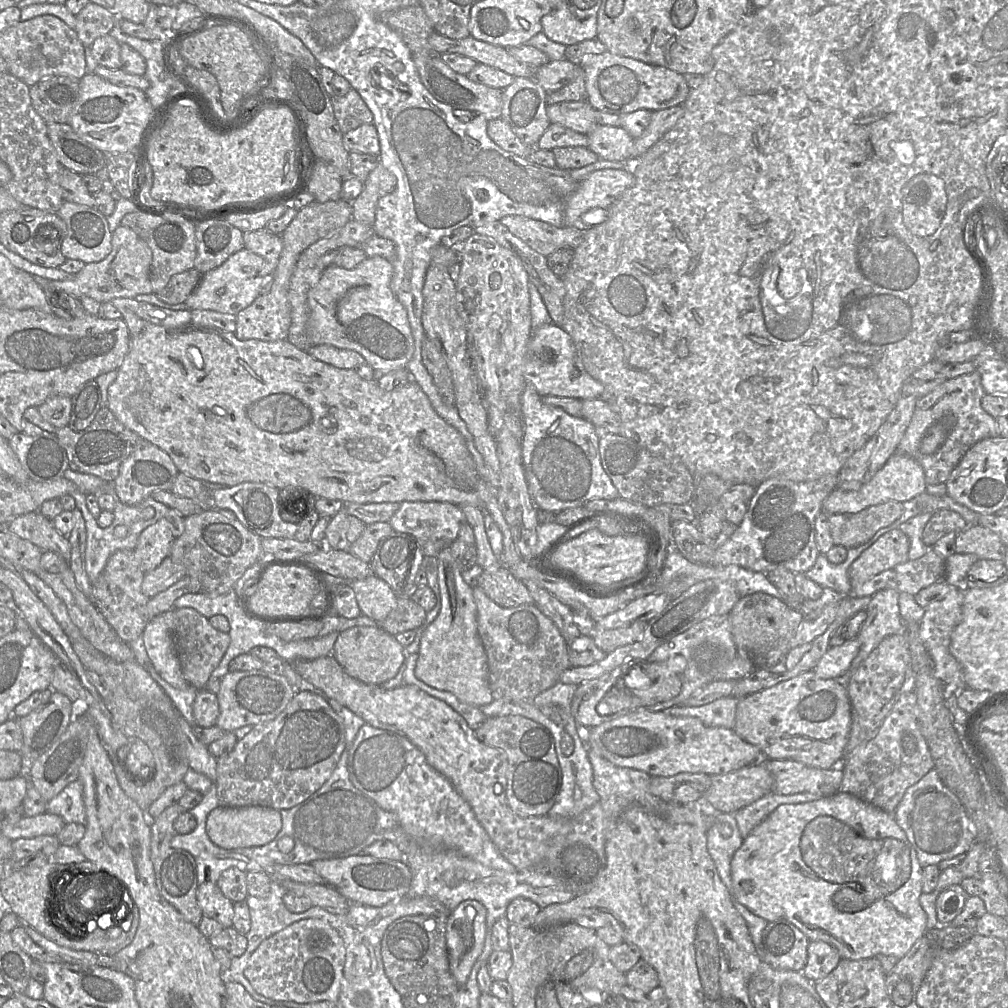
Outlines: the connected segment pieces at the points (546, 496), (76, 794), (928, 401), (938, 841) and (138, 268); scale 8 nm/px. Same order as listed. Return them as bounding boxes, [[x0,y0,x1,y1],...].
[[521,383,620,514],[46,780,86,824],[896,370,1000,485],[895,769,976,868],[33,226,152,304]]

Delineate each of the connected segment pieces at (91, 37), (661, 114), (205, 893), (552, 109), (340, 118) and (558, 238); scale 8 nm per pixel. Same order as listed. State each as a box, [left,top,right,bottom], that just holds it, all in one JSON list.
[[75,2,118,48],[634,105,684,157],[196,881,233,928],[547,101,598,135],[332,88,373,134],[499,215,583,257]]

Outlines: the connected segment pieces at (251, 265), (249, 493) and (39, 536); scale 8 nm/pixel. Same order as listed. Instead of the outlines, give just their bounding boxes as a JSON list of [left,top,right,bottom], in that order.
[[184,248,275,315],[212,482,298,538],[5,510,71,561]]

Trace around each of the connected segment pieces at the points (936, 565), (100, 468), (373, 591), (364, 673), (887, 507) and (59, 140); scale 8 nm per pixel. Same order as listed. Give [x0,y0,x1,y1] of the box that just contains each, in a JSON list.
[[886,548,946,595],[55,407,148,482],[350,575,398,620],[332,626,406,685],[828,500,903,549],[47,123,107,175]]

